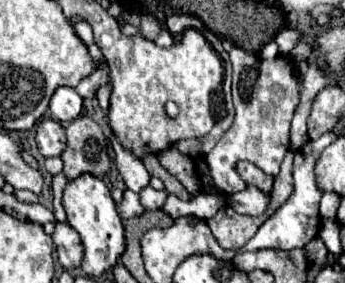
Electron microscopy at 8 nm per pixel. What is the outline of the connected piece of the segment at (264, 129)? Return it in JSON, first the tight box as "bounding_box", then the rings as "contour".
{"bounding_box":[205,46,301,196],"contour":[[[233,46],[229,54],[233,62],[233,104],[237,110],[235,122],[205,156],[209,176],[215,188],[225,196],[246,189],[246,184],[241,183],[239,174],[235,172],[237,160],[249,160],[273,178],[279,174],[279,166],[289,150],[289,128],[293,112],[301,102],[299,76],[291,58],[279,54],[273,60],[257,60],[253,54],[247,54],[239,46]]]}

